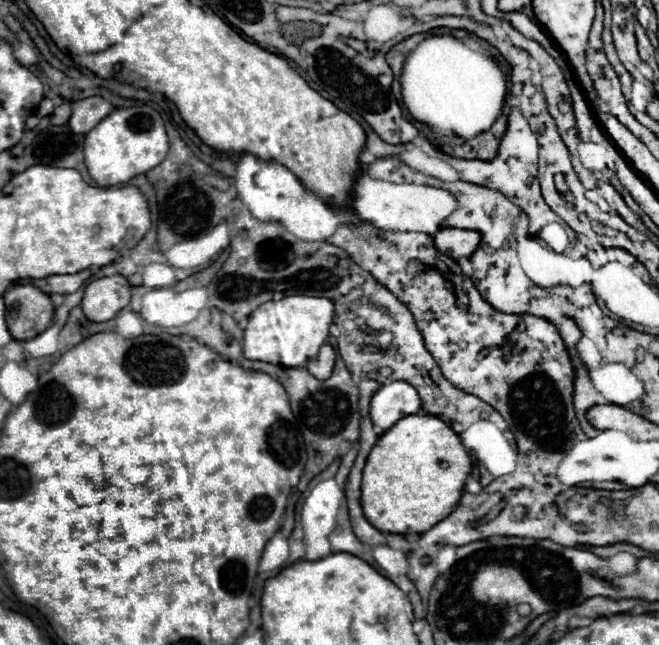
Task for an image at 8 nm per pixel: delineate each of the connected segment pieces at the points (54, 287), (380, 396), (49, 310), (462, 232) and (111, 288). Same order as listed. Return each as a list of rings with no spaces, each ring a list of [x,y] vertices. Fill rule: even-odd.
[[[84,269],[80,273],[74,273],[74,275],[50,275],[46,281],[50,285],[50,291],[52,293],[74,293],[78,291],[90,277],[90,269]]]
[[[392,381],[374,393],[370,403],[370,419],[380,429],[388,431],[402,417],[418,413],[420,407],[420,397],[412,385],[406,381]]]
[[[12,285],[4,293],[6,323],[14,339],[34,339],[52,325],[54,305],[46,293],[34,285]]]
[[[440,229],[440,233],[436,233],[434,237],[436,247],[440,249],[440,253],[452,257],[452,259],[460,259],[460,257],[472,257],[472,253],[480,247],[482,235],[478,231],[466,231],[466,229]]]
[[[112,275],[112,277],[102,277],[86,285],[86,305],[82,301],[82,311],[90,321],[108,321],[112,319],[120,309],[124,309],[130,303],[130,291],[132,285],[128,283],[126,277],[122,275]]]

